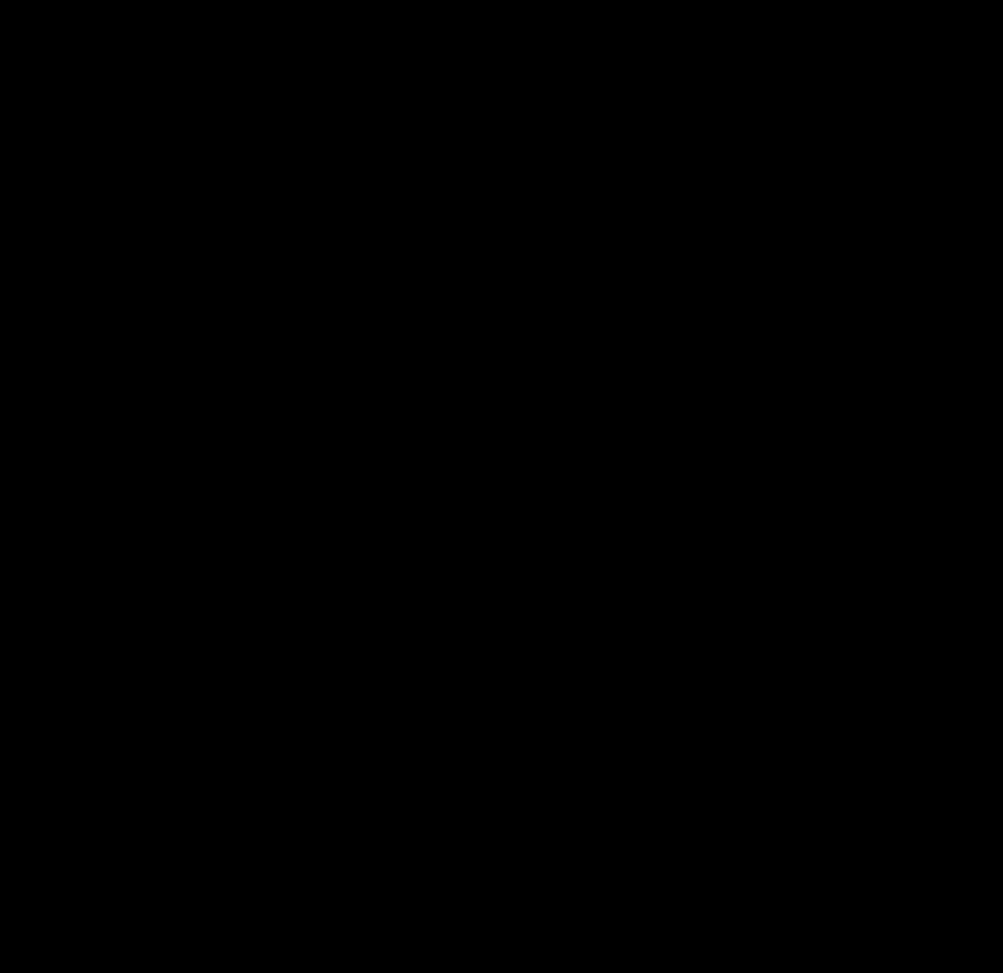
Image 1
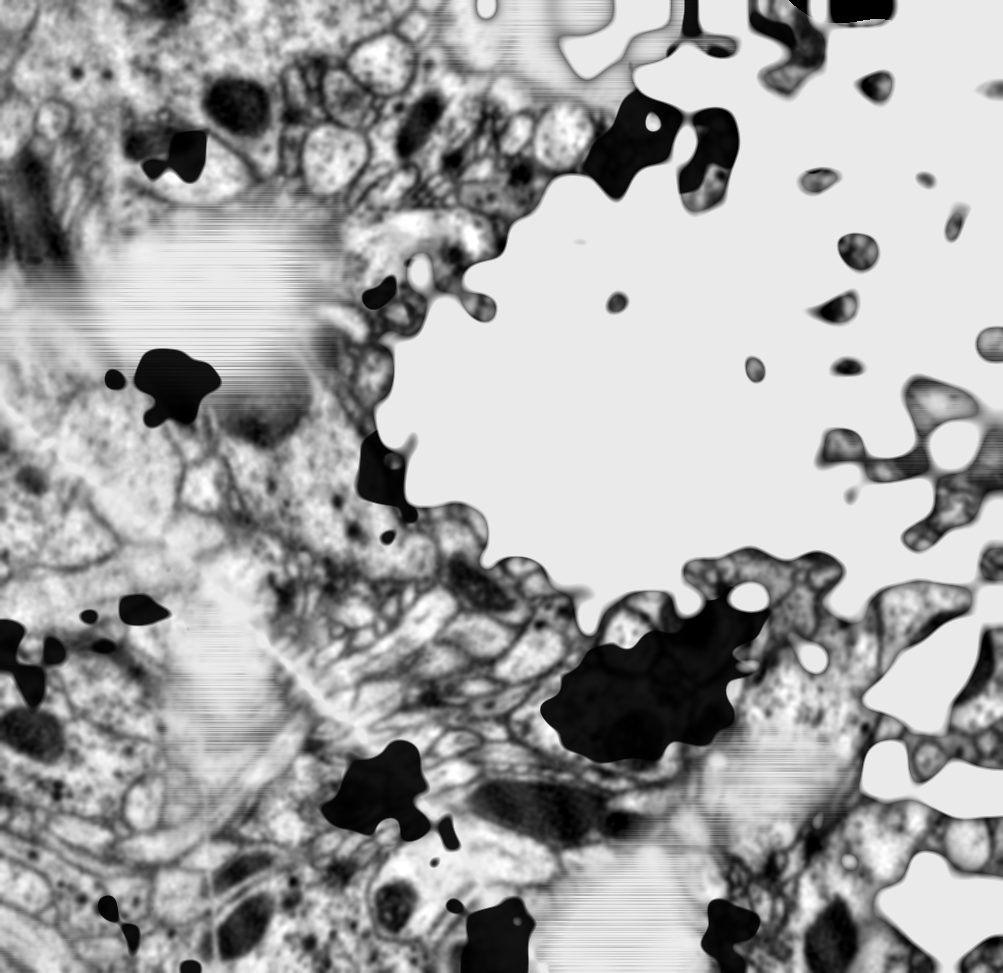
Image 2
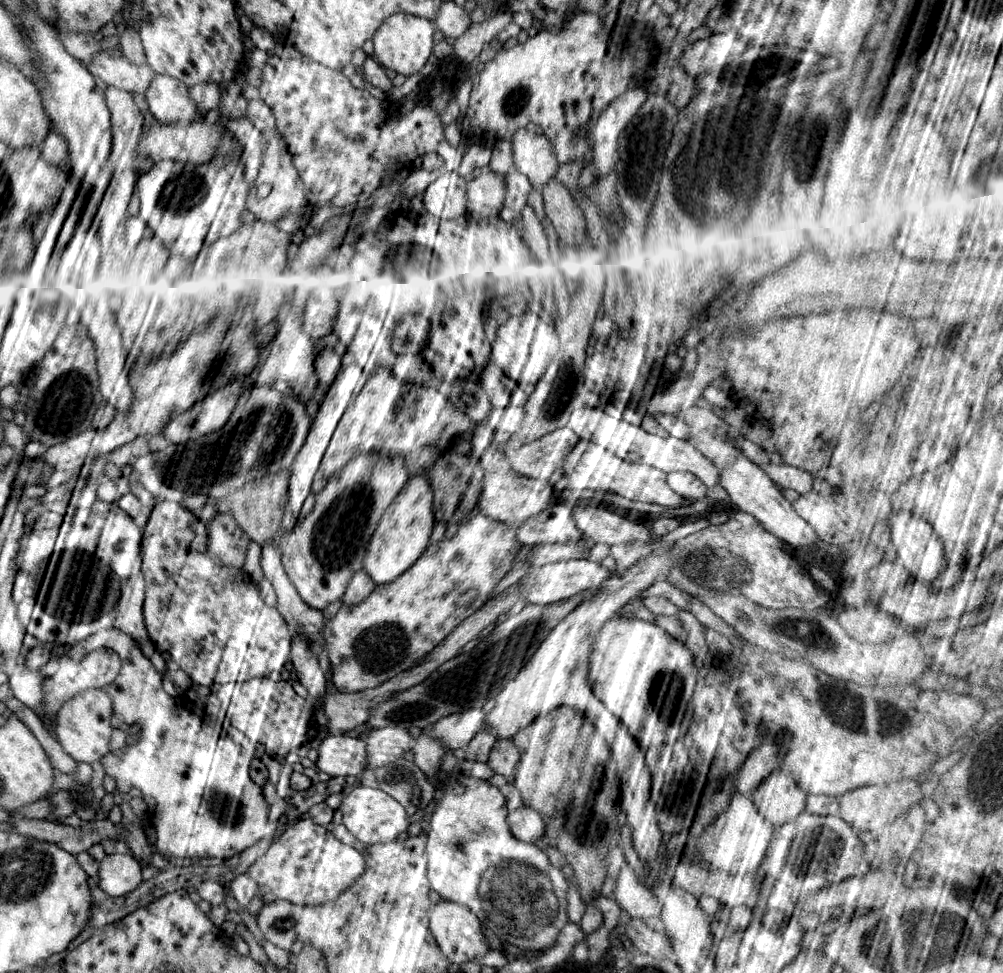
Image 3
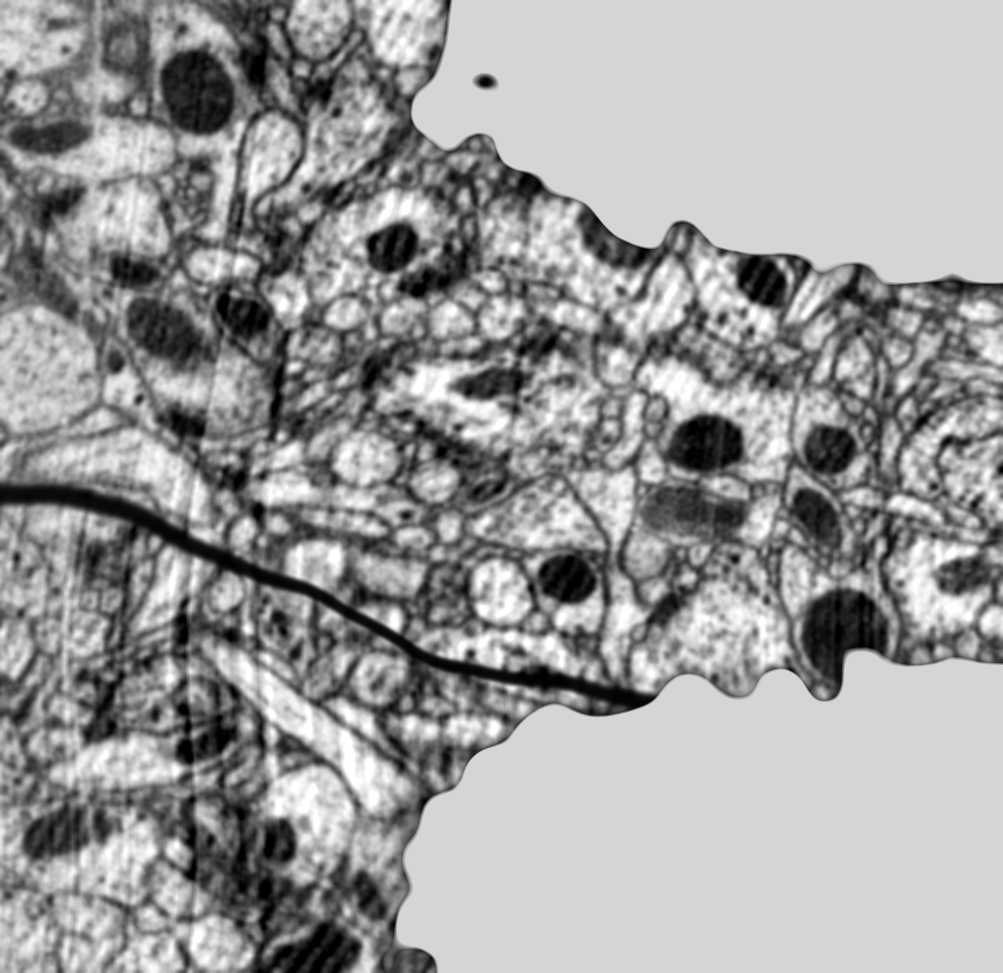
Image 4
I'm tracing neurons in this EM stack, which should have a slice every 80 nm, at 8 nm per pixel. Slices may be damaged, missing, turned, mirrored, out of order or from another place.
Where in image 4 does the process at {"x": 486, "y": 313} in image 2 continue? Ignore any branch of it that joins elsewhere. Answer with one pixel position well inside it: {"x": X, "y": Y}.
{"x": 449, "y": 321}

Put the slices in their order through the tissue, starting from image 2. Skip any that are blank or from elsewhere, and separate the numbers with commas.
2, 3, 4

